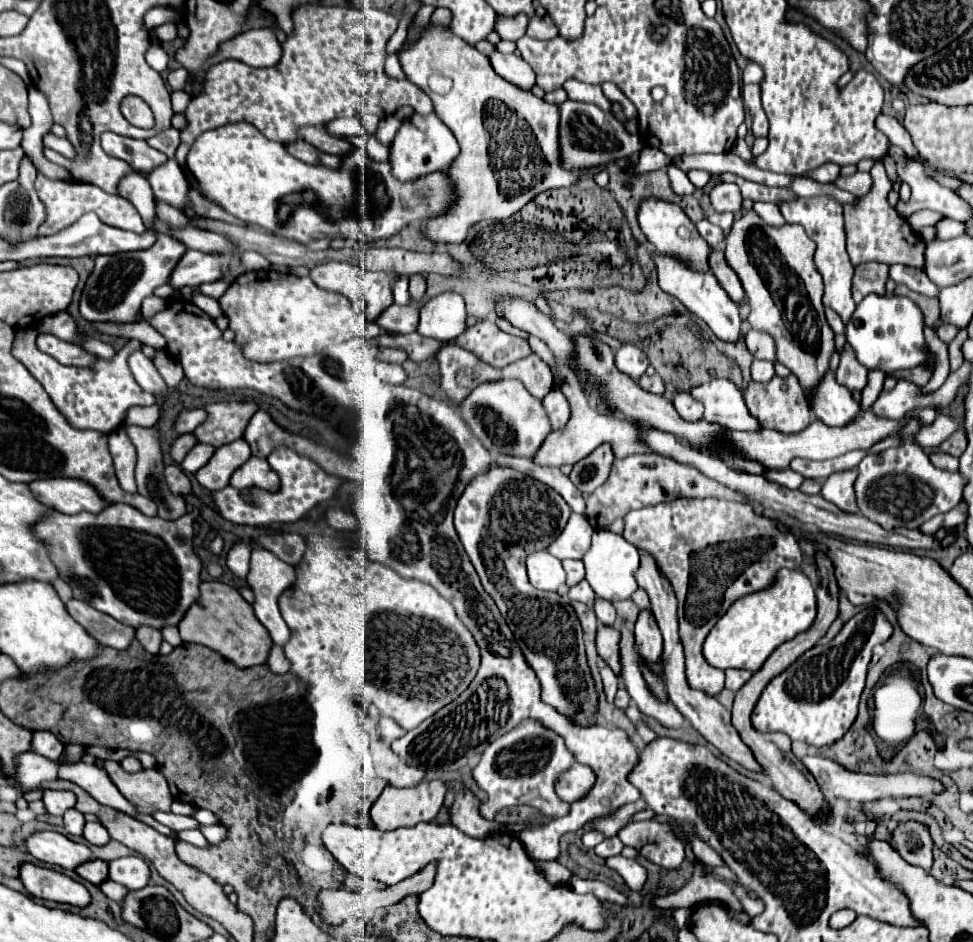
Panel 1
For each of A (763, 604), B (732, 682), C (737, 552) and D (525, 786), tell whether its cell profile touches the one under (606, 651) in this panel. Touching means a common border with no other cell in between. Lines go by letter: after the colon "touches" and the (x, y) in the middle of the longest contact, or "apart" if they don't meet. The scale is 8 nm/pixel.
A: apart
B: apart
C: apart
D: apart

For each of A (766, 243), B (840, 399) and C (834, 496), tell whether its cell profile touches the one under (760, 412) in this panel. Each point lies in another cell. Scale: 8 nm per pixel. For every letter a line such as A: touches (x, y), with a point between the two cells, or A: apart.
A: touches (799, 383)
B: touches (808, 406)
C: apart

